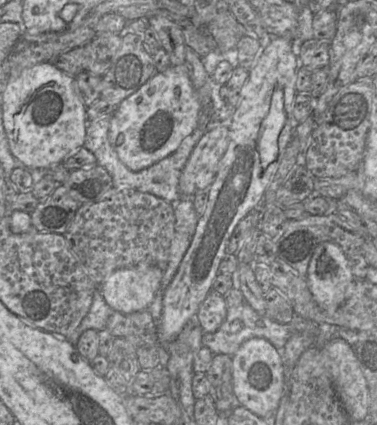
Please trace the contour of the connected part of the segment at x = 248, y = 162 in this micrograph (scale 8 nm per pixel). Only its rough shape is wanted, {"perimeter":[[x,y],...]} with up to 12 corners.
{"perimeter":[[273,36],[240,91],[190,246],[163,295],[171,343],[293,138],[292,40]]}

